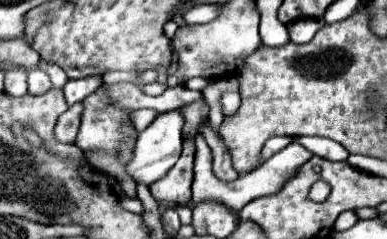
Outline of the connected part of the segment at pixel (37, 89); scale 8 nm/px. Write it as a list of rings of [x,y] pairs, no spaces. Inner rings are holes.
[[[36,70],[36,72],[28,74],[28,92],[30,94],[44,94],[50,88],[52,88],[52,82],[50,82],[50,78],[48,78],[46,72]]]

